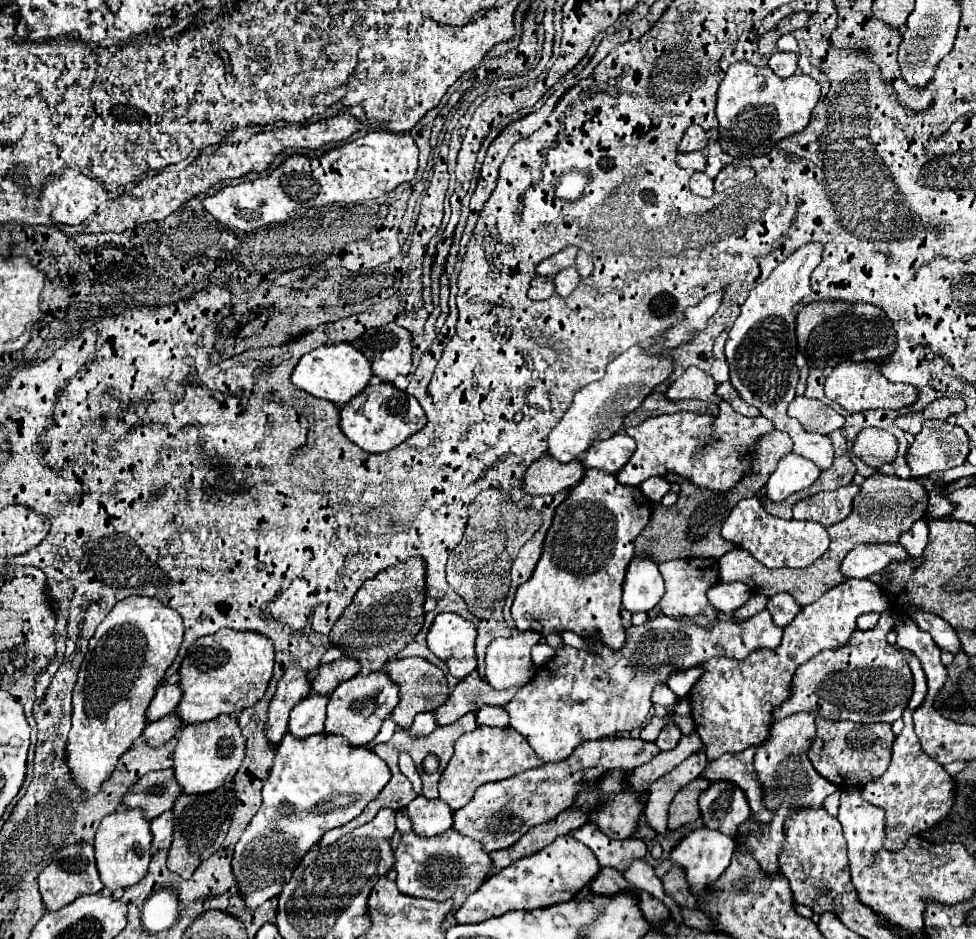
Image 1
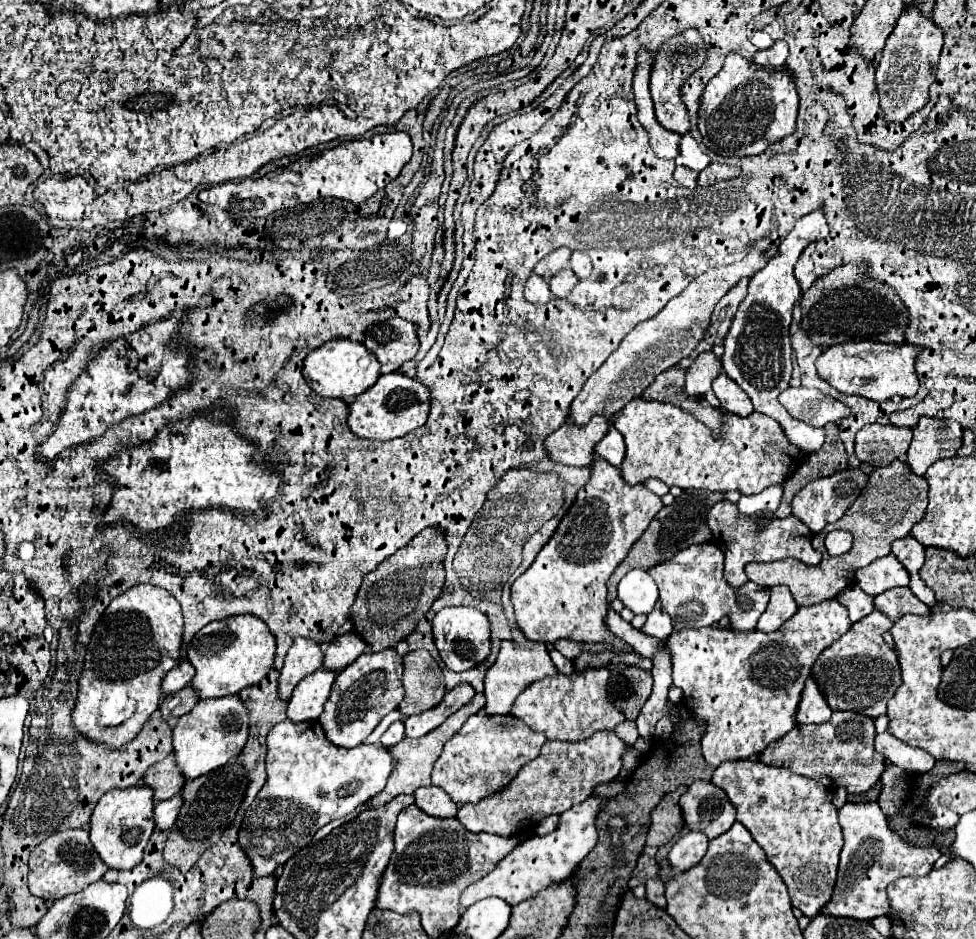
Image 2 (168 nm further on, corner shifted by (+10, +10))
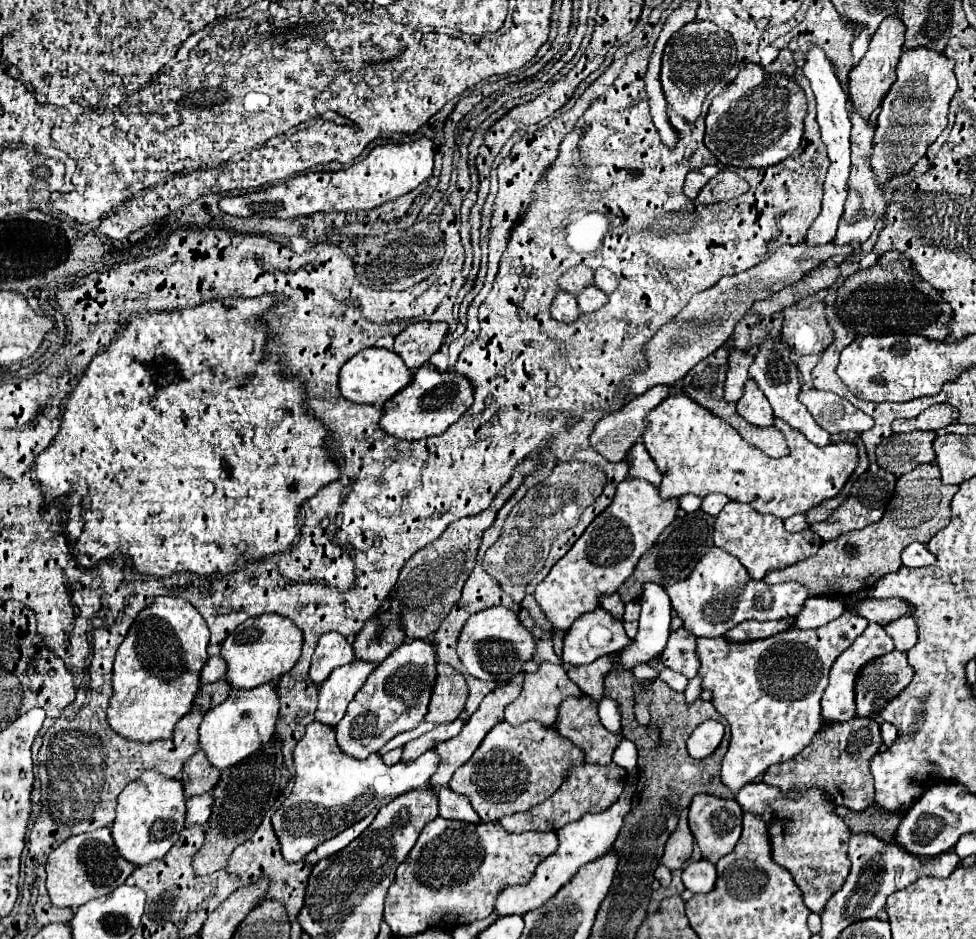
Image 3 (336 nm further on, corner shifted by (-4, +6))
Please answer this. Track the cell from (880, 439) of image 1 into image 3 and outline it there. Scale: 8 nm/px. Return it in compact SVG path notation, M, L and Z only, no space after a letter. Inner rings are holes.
M915 430L911 434L891 434L875 450L879 468L895 476L901 476L913 470L917 464L933 462L935 460L935 452L931 448L933 438L935 432L921 430Z

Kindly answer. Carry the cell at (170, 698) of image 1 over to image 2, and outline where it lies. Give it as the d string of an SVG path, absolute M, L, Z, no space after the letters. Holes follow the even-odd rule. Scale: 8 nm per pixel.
M183 658L177 668L167 672L167 676L161 682L161 690L163 690L163 694L179 692L181 688L189 686L189 680L193 680L193 666Z

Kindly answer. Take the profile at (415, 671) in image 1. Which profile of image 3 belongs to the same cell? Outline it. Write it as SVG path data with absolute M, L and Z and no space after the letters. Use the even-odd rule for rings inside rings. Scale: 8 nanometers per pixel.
M437 664L437 678L431 692L427 722L443 724L453 722L465 708L467 684L465 678L447 664Z

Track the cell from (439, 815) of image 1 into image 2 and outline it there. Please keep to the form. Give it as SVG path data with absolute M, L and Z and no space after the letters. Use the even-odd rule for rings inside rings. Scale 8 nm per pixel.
M437 786L419 788L415 792L415 806L419 806L429 816L437 818L455 818L459 810L459 806L451 800L451 796Z

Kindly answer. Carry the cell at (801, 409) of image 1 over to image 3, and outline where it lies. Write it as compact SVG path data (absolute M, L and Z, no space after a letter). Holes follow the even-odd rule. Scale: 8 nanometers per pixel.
M803 390L799 392L799 402L809 410L817 424L829 434L837 432L865 432L873 426L873 418L855 408L845 398L825 392L825 390Z

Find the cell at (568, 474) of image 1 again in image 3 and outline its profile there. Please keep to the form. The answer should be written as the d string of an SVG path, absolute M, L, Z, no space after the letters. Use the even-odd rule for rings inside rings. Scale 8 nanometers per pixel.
M649 388L643 396L631 398L631 400L629 400L623 408L619 408L617 412L611 412L611 414L603 416L603 418L595 424L595 428L593 428L591 436L589 436L591 448L593 448L595 452L599 452L599 454L601 454L605 460L609 460L609 462L621 462L621 460L625 460L627 448L631 448L631 444L635 444L635 442L641 438L641 434L643 434L643 416L645 416L651 408L655 408L655 404L659 404L663 398L667 398L667 396L671 394L671 390L673 390L673 388Z

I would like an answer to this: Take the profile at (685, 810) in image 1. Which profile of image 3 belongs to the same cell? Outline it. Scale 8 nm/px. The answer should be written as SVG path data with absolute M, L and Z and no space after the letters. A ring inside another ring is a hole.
M687 808L681 812L679 824L677 824L675 832L669 836L669 840L665 844L665 852L661 856L661 864L665 864L671 870L681 868L683 862L693 852L693 836L691 836L691 830L687 826L687 812L689 812Z

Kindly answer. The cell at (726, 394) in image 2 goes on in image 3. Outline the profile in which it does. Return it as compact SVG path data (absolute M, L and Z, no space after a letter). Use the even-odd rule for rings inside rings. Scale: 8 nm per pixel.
M753 380L745 382L743 396L737 402L737 412L755 426L771 426L773 424L773 410L769 406L769 400L763 396L763 392L757 388Z

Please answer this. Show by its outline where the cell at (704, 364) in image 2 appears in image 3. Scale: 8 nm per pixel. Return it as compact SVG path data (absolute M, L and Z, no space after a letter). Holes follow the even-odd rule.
M739 350L729 352L727 376L725 376L725 394L723 394L725 400L737 402L739 396L743 394L743 384L749 378L747 368L749 368L751 360L753 360L753 356L749 356L747 352L739 352Z

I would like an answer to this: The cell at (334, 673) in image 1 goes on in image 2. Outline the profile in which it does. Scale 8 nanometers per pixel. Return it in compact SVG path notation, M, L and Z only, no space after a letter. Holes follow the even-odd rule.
M347 632L343 636L337 636L327 648L325 648L325 670L341 672L345 666L353 664L367 648L367 642L357 632Z

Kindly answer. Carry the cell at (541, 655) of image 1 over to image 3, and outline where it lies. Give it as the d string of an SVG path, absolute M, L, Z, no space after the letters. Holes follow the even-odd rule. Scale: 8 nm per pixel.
M619 652L607 654L589 666L573 666L569 668L567 674L581 688L583 694L589 694L595 700L599 700L603 698L603 678L613 668L613 664L619 660L619 656L621 656Z

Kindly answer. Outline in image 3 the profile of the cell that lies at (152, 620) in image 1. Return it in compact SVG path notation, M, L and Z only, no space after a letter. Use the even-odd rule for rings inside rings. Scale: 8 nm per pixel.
M157 596L155 604L145 606L133 620L123 644L117 648L113 664L113 694L107 706L107 724L123 738L137 742L153 742L171 736L175 722L185 716L199 690L199 672L207 662L209 628L201 614L179 596Z

